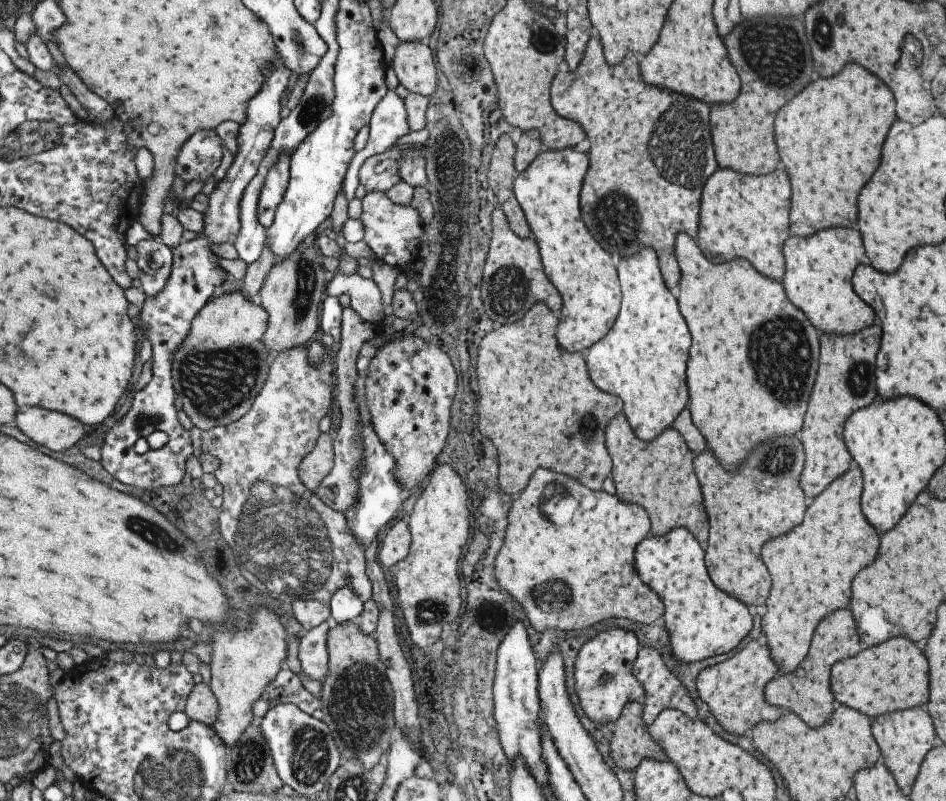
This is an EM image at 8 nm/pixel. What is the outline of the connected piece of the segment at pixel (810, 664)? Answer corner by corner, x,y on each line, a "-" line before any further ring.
845,608
845,610
837,610
835,614
829,614
815,628
811,648
803,658
803,662
797,666
797,670
791,674
785,674
785,676
772,678
764,686
765,702
797,714
811,728
821,726
823,722
827,722
827,718
835,710
835,706
839,706
829,692
829,668
833,662
855,656
857,652
859,652
859,642
857,642
857,632
855,632
851,612

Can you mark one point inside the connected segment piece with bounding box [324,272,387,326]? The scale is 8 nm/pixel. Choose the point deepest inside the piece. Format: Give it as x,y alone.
367,300

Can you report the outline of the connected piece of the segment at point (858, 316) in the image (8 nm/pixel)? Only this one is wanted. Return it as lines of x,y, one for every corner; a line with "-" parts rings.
831,228
811,238
787,238
783,244
785,276
781,280
789,302
799,308
817,332
827,335
858,333
875,322
873,309
852,289
855,267
865,262
864,248
857,230

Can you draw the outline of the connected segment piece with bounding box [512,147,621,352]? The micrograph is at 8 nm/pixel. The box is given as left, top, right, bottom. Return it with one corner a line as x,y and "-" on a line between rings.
574,147
539,152
529,162
529,166
515,176
512,183
513,195
536,243
543,273
553,284
562,300
561,309
556,313
558,318
556,340
559,342
559,346
565,348
567,352
587,350
591,344
595,344
599,338
603,338
615,322
621,301
617,272
609,260
609,254
599,248
597,240
589,234
589,230
583,224
581,212
579,212
577,198
579,198
581,178
587,172
587,160
588,156
576,152

